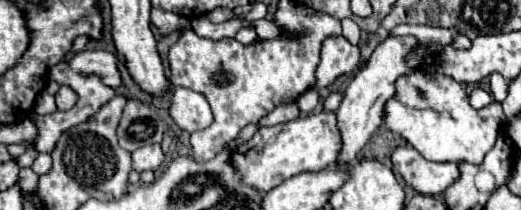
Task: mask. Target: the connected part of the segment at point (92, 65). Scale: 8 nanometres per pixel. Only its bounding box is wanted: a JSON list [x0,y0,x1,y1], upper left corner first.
[70,50,124,90]

